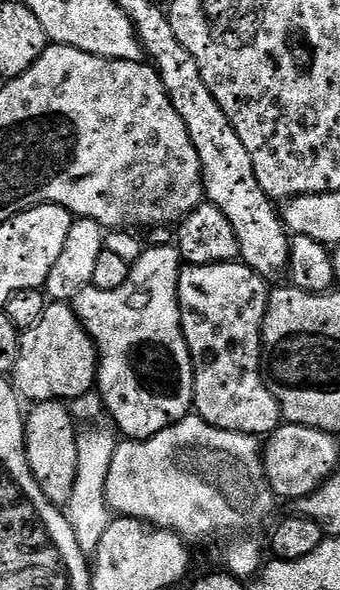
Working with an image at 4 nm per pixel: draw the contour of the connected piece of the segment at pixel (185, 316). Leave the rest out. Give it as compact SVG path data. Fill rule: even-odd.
M242 260L221 264L184 265L179 271L179 307L181 324L191 363L195 369L194 413L222 430L238 434L269 436L284 421L281 408L263 383L261 355L263 352L263 321L267 311L268 279L253 272Z

